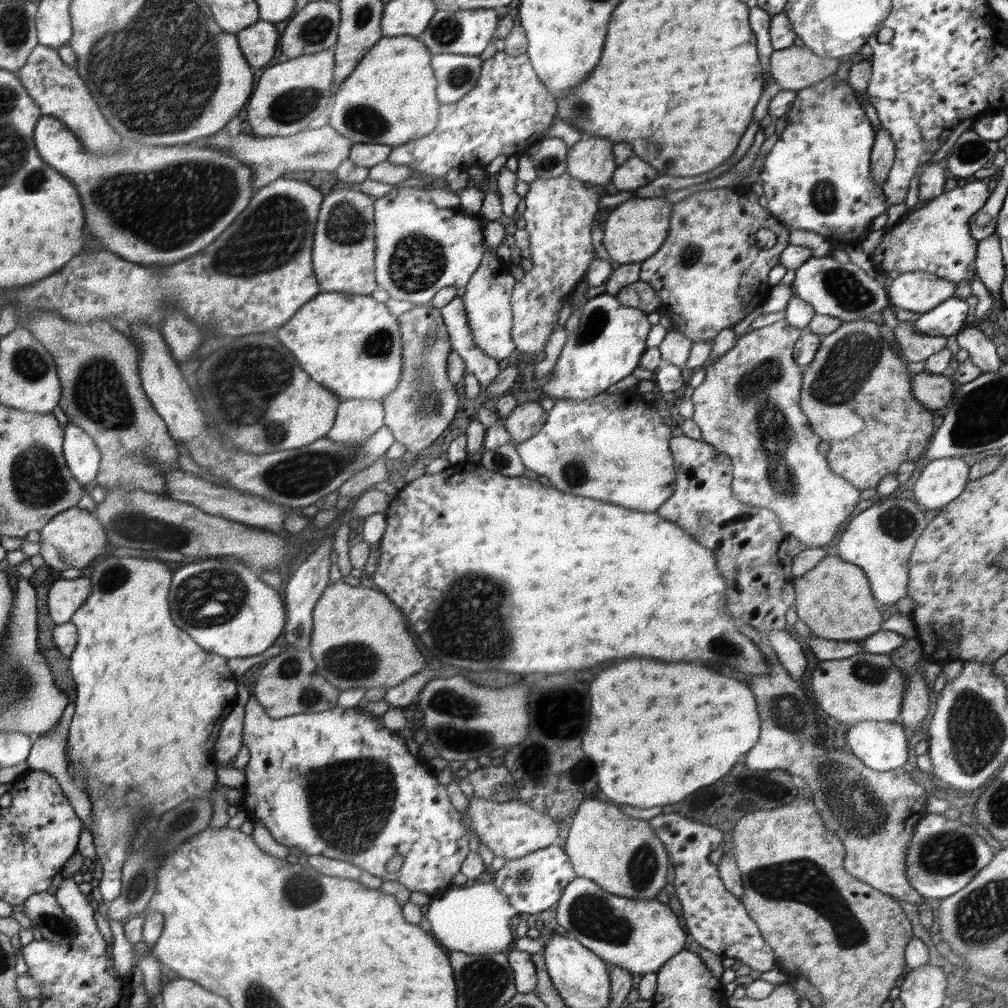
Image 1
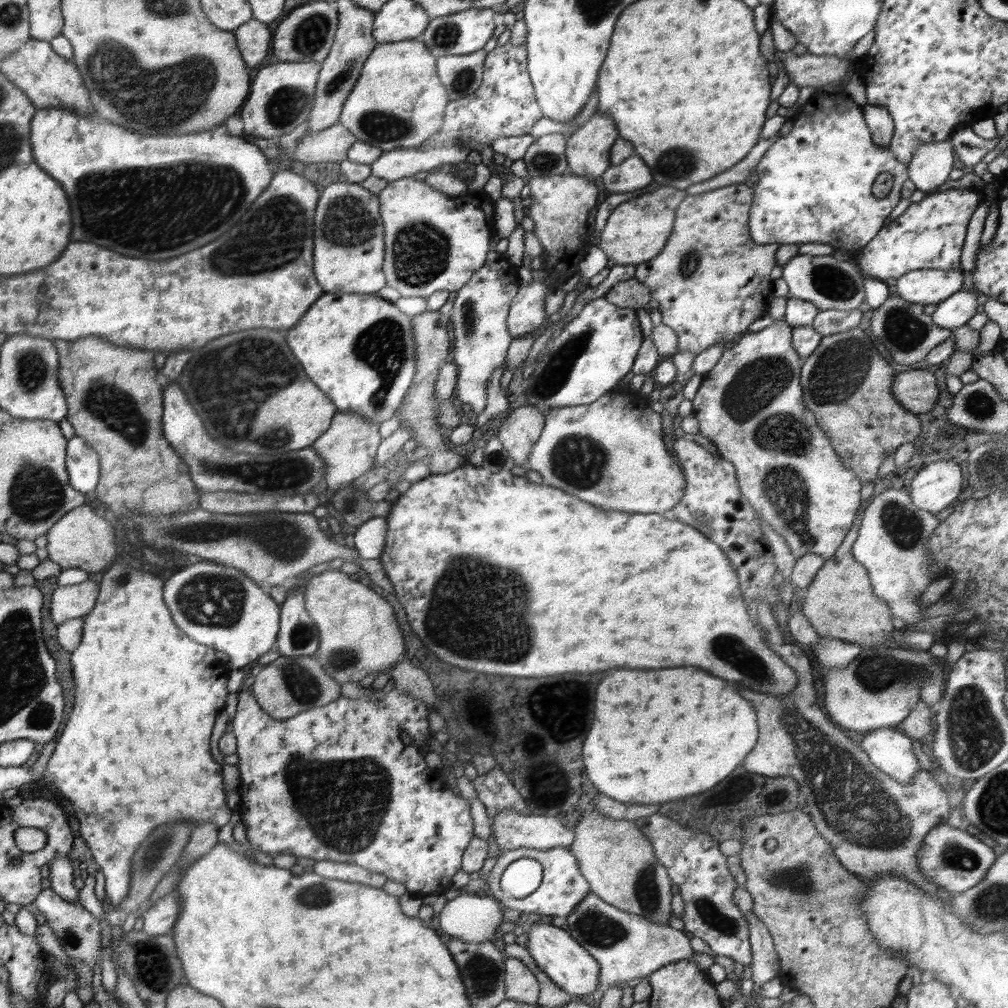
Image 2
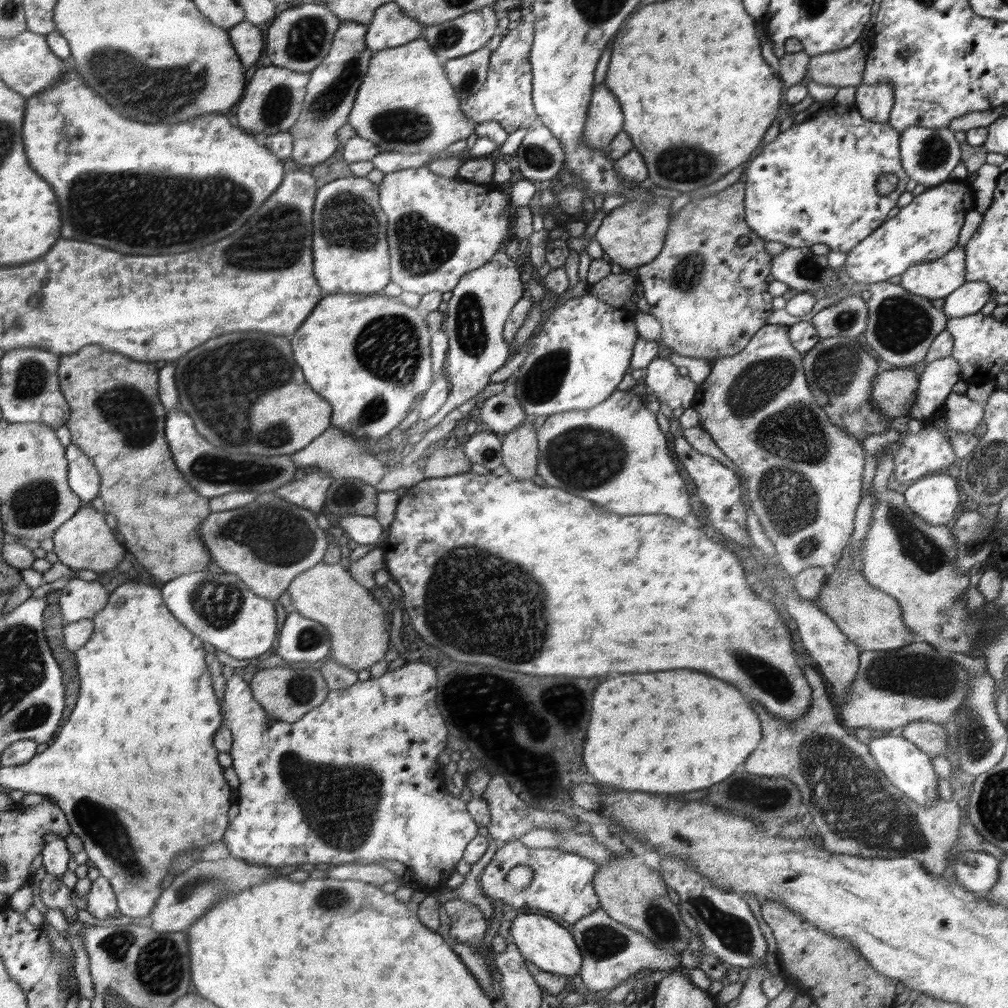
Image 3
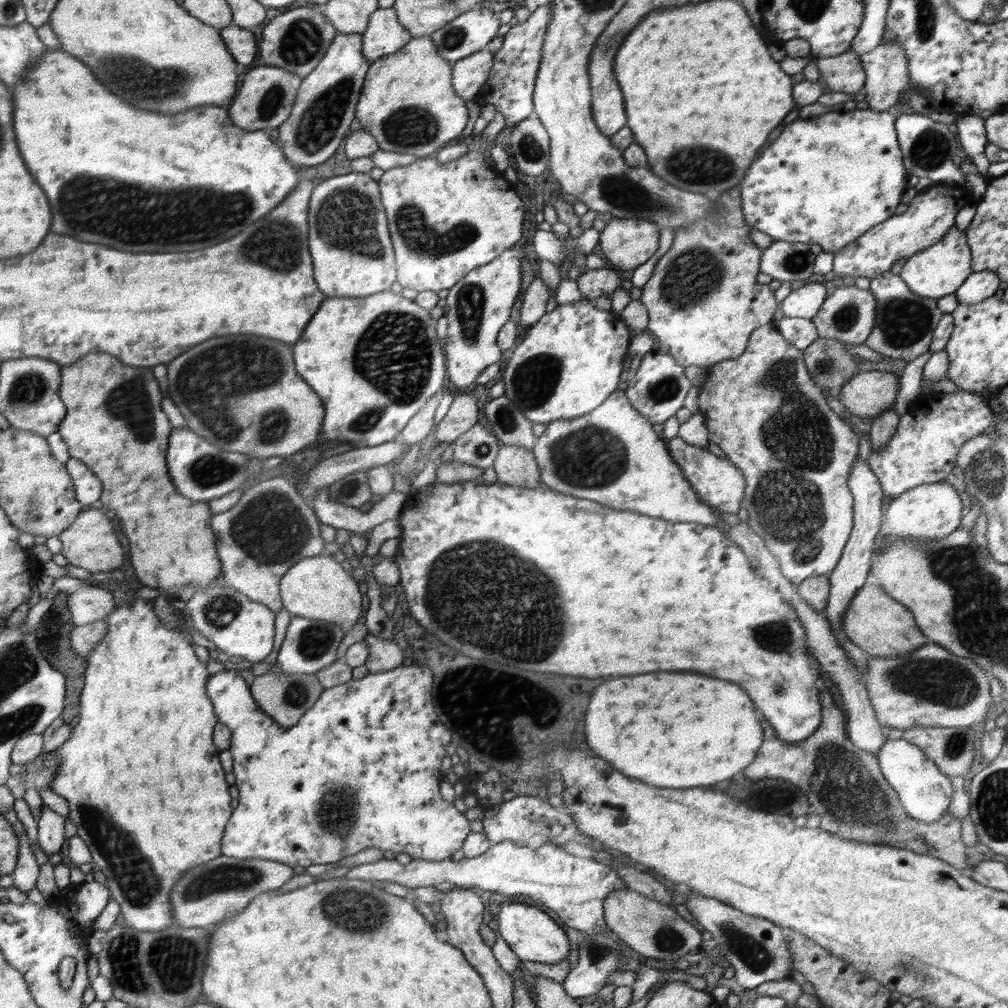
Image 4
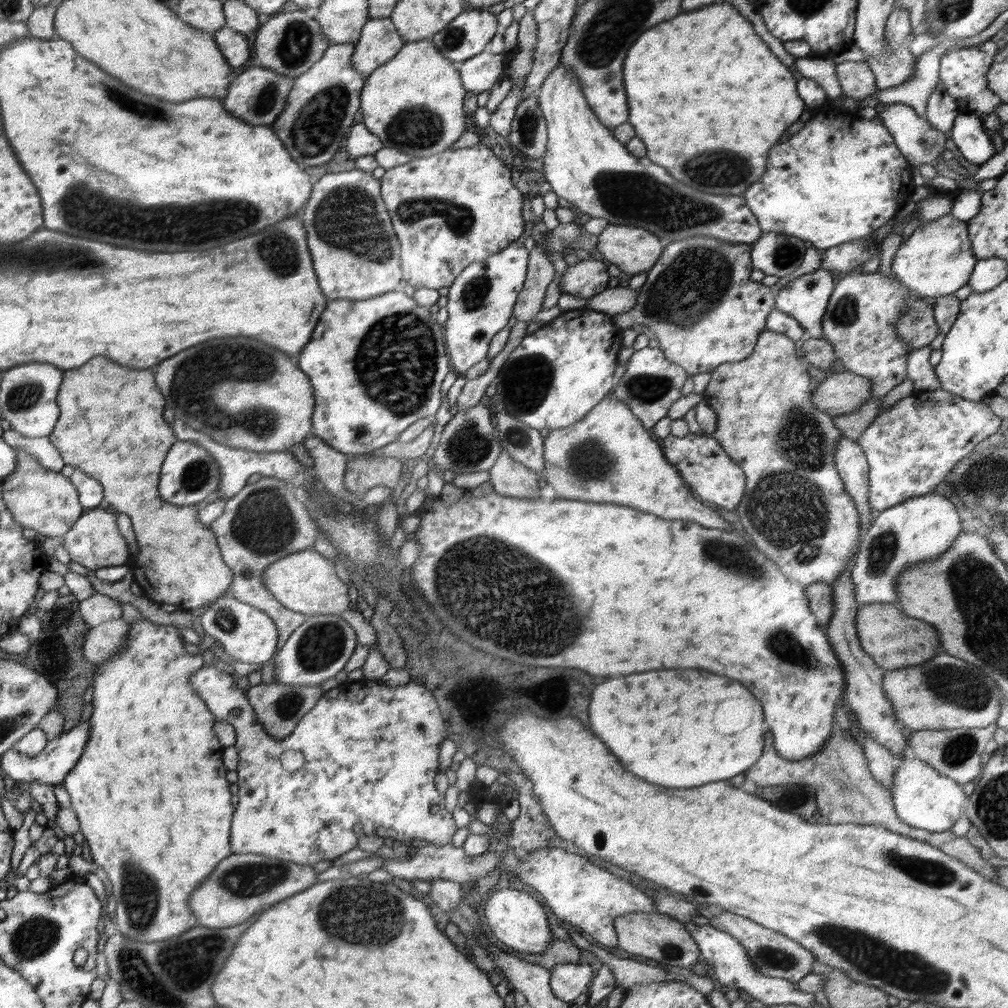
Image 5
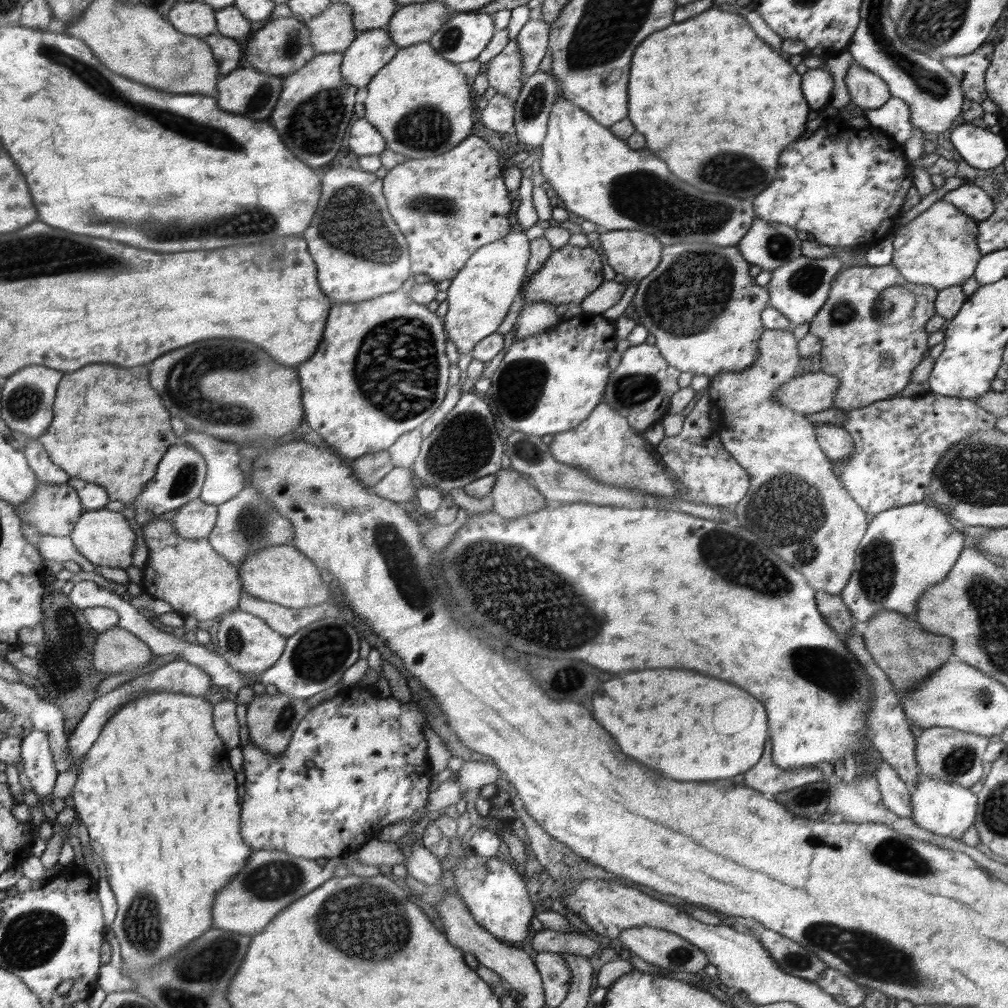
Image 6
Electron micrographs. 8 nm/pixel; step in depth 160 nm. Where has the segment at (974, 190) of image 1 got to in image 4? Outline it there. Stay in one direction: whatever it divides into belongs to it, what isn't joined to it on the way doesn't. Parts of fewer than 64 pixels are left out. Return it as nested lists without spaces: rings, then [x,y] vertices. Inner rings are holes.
[[[946,183],[944,186],[932,185],[918,192],[908,205],[906,212],[887,218],[834,254],[832,272],[855,279],[866,277],[872,280],[890,271],[892,265],[900,259],[914,257],[914,254],[920,253],[924,248],[930,248],[942,241],[946,233],[955,226],[958,212],[968,204],[973,206],[977,203],[978,200],[972,197],[963,183],[954,183],[954,185],[952,183],[952,186],[946,186]]]

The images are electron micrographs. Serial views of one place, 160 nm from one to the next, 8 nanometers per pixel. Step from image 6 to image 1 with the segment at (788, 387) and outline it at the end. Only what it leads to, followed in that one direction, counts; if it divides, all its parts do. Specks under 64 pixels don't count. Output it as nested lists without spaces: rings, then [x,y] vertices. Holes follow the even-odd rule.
[[[920,372],[910,378],[910,390],[927,409],[932,411],[949,407],[955,394],[955,388],[943,374]]]

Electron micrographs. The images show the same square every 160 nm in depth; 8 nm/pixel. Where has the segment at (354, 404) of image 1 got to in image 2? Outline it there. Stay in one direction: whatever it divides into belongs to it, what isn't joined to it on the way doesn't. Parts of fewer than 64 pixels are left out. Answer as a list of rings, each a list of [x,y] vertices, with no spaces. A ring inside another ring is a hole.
[[[337,412],[329,430],[313,442],[312,447],[325,464],[325,482],[336,491],[352,483],[360,475],[373,468],[378,445],[383,438],[379,435],[379,424],[351,412]]]

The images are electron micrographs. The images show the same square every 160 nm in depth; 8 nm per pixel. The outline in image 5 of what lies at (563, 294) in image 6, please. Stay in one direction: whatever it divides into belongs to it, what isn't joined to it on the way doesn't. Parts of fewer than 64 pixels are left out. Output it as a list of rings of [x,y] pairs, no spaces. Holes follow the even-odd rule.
[[[592,258],[580,260],[575,266],[568,266],[564,275],[557,279],[561,294],[573,294],[585,299],[609,289],[611,280],[606,264]]]

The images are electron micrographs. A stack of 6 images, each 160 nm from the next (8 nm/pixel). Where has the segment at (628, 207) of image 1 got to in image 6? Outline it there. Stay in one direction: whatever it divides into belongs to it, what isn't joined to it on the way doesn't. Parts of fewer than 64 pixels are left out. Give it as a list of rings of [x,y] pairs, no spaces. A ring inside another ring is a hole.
[[[639,230],[602,231],[600,243],[608,265],[617,274],[640,282],[661,262],[662,244],[655,236]]]

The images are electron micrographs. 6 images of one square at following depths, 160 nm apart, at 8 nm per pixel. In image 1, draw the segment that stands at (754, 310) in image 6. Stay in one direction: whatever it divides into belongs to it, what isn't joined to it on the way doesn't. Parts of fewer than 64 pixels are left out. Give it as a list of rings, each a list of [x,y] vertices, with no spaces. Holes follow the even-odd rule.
[[[738,185],[733,188],[715,188],[714,190],[702,190],[692,193],[688,198],[677,202],[672,207],[672,214],[670,217],[670,228],[668,236],[665,238],[665,242],[662,247],[650,258],[646,258],[646,261],[641,263],[639,281],[650,284],[650,287],[661,298],[660,305],[664,308],[666,316],[670,318],[672,322],[672,330],[682,331],[682,334],[686,335],[686,338],[691,338],[693,342],[704,339],[714,339],[723,328],[733,328],[738,325],[745,317],[754,311],[754,309],[760,307],[761,304],[766,302],[769,298],[771,290],[774,288],[768,283],[768,274],[776,265],[779,264],[780,254],[789,246],[789,231],[786,230],[774,217],[771,216],[767,209],[763,208],[759,202],[759,196],[756,195],[752,188],[744,185]],[[761,228],[769,228],[777,235],[777,242],[770,250],[763,250],[756,246],[756,233]]]

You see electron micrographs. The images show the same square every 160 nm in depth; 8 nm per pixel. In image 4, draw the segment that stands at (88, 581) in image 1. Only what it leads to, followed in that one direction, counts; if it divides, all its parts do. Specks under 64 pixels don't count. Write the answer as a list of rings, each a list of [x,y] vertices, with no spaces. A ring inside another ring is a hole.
[[[69,575],[58,577],[53,587],[67,594],[67,605],[76,627],[103,620],[116,609],[112,592],[88,585],[82,579]]]

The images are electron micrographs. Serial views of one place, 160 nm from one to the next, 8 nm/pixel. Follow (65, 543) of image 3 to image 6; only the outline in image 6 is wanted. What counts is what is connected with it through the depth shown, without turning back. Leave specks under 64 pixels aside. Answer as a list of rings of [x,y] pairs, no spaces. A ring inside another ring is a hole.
[[[104,507],[86,511],[86,514],[81,518],[82,522],[78,522],[78,530],[73,530],[69,534],[70,540],[74,543],[77,551],[95,565],[110,566],[110,568],[128,568],[130,560],[132,560],[132,548],[134,548],[136,532],[128,526],[122,512],[115,512]]]

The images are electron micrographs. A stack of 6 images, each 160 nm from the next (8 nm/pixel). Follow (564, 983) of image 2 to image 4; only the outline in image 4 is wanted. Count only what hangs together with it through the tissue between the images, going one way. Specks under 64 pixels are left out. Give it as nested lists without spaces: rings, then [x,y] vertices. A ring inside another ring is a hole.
[[[516,900],[504,902],[498,913],[498,928],[501,938],[508,943],[512,952],[521,961],[554,964],[567,960],[570,944],[564,930],[548,914],[534,906],[526,906]]]

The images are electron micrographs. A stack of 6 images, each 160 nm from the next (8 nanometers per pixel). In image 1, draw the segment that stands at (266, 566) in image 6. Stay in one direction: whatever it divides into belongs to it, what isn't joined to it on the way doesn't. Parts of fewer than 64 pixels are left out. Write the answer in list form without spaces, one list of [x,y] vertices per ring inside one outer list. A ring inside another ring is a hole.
[[[342,578],[327,585],[313,610],[313,636],[308,650],[318,665],[317,669],[338,690],[348,688],[365,688],[366,691],[373,688],[388,690],[427,668],[426,660],[418,651],[406,627],[405,616],[402,616],[401,610],[396,608],[396,603],[392,604],[384,593],[380,594],[369,587],[364,588],[363,585],[348,585]]]

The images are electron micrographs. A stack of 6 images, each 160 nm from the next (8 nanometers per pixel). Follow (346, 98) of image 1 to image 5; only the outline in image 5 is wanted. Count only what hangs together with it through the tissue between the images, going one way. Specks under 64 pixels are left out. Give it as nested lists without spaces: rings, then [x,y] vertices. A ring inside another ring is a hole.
[[[431,38],[405,43],[396,57],[367,77],[369,80],[361,96],[363,123],[372,134],[378,136],[384,147],[408,153],[412,159],[424,158],[449,149],[466,131],[467,115],[463,102],[467,90],[460,82],[459,70],[451,60],[438,53]]]

